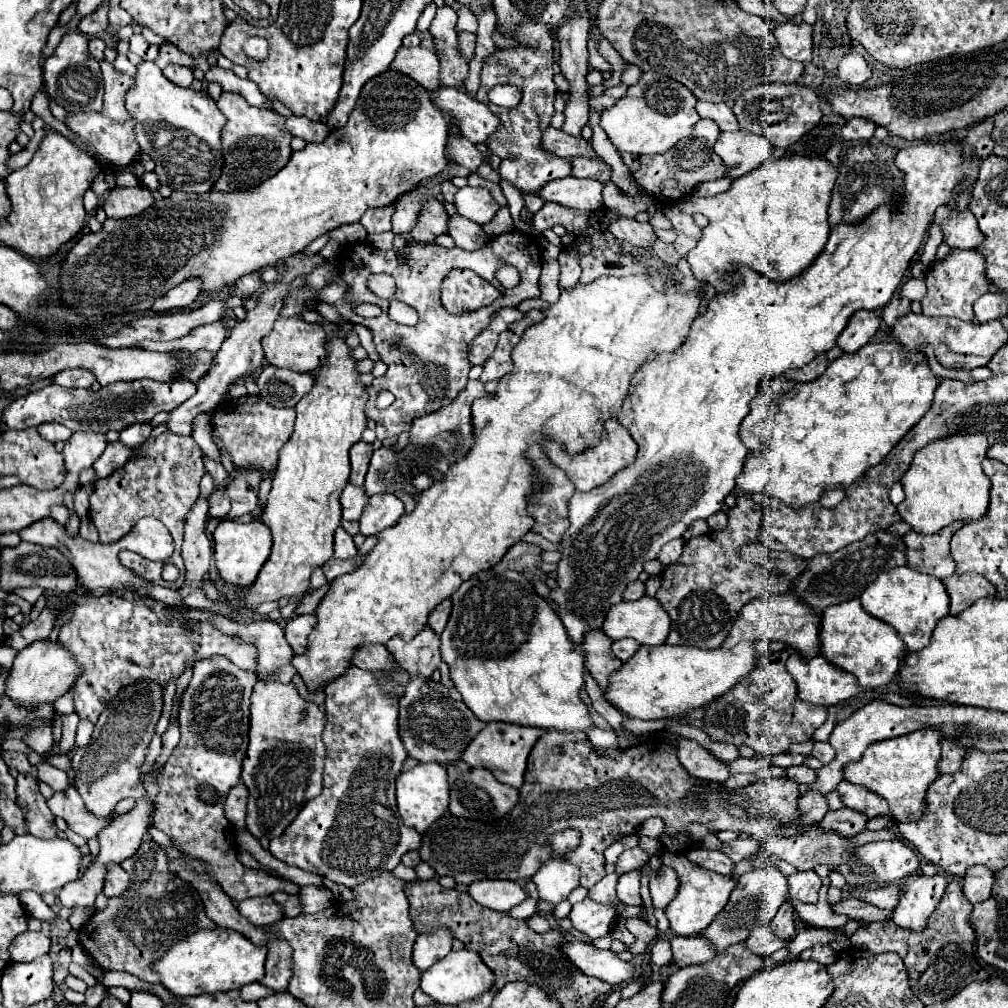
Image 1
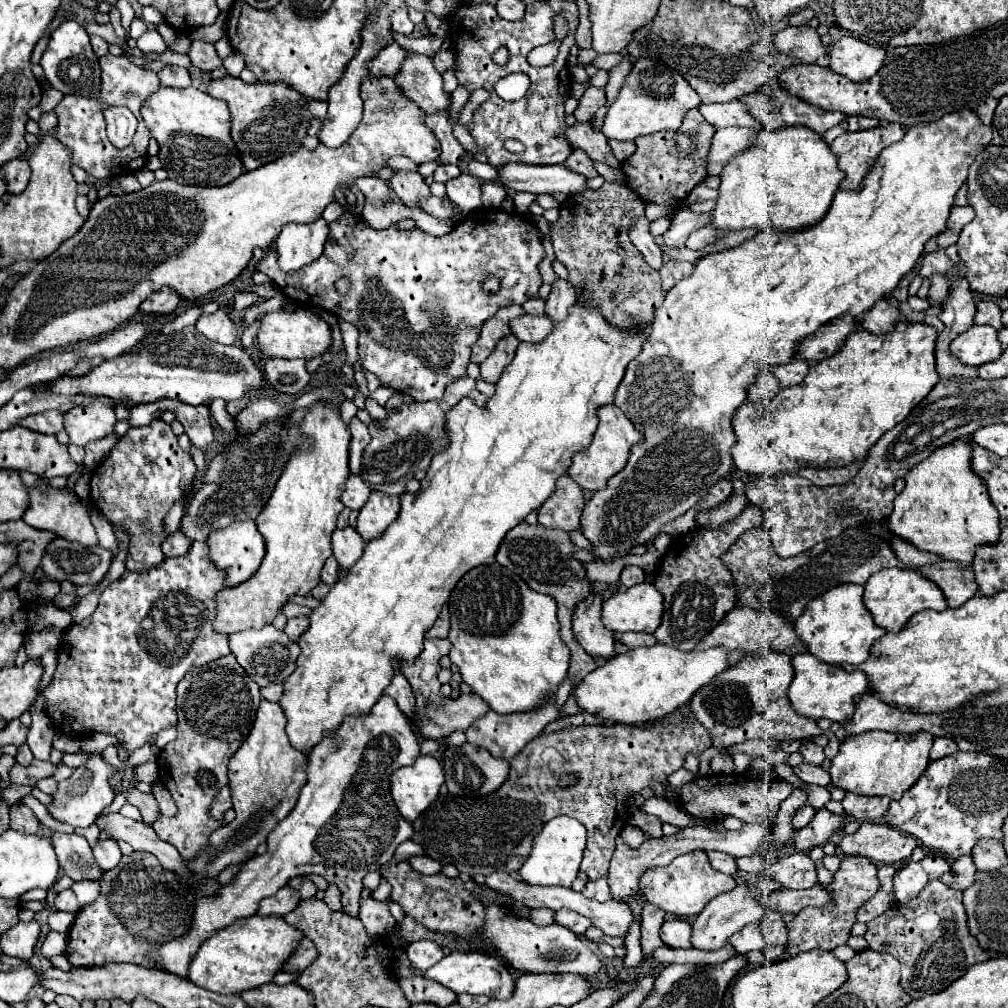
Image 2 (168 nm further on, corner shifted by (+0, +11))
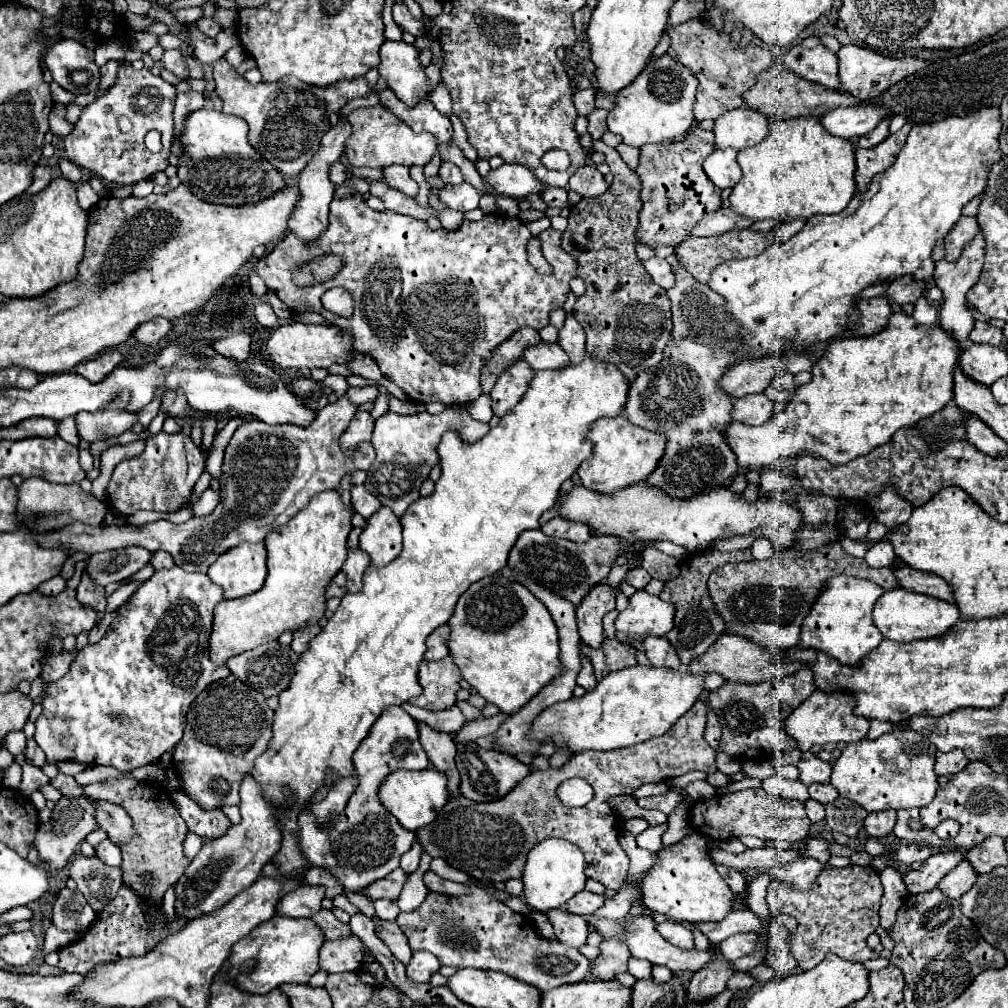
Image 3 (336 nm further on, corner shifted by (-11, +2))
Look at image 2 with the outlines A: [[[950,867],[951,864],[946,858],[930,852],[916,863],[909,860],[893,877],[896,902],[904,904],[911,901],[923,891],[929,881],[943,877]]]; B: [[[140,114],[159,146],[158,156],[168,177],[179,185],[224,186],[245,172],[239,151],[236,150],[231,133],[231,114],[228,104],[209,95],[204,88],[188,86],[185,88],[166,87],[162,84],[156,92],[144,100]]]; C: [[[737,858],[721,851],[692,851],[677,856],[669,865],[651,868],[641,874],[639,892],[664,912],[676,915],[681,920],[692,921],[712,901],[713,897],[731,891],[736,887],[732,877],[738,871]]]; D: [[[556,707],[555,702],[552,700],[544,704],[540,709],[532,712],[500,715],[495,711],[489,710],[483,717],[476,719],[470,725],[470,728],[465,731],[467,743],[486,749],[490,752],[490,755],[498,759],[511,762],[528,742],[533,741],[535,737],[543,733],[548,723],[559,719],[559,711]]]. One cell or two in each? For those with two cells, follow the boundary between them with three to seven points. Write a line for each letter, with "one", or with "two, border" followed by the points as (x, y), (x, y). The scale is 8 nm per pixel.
A: one
B: one
C: two, border (705, 852), (709, 863), (714, 868), (731, 876)
D: one

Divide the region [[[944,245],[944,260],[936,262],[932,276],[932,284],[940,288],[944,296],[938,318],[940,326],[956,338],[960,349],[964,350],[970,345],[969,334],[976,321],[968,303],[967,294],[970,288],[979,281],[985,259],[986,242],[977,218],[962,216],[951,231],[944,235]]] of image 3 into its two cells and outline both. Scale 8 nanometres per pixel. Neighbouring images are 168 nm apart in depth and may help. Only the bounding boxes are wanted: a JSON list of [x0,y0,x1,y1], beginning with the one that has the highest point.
[[944,216,980,262],[932,231,985,350]]

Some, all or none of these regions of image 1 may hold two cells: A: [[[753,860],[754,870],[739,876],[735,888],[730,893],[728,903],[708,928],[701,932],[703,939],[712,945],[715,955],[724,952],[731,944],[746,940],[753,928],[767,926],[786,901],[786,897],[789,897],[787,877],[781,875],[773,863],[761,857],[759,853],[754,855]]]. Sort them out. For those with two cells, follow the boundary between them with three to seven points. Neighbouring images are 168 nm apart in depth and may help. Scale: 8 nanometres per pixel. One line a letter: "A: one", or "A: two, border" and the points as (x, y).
A: one

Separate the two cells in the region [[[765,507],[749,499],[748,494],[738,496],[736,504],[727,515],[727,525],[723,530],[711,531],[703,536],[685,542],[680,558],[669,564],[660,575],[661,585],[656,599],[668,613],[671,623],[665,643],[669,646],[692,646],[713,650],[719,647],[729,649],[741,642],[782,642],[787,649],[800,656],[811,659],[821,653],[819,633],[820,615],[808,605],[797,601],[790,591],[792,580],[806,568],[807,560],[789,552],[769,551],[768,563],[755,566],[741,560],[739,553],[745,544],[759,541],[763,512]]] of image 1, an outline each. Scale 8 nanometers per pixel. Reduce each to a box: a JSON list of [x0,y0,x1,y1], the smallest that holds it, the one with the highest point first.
[[655,494,807,650],[721,591,821,659]]

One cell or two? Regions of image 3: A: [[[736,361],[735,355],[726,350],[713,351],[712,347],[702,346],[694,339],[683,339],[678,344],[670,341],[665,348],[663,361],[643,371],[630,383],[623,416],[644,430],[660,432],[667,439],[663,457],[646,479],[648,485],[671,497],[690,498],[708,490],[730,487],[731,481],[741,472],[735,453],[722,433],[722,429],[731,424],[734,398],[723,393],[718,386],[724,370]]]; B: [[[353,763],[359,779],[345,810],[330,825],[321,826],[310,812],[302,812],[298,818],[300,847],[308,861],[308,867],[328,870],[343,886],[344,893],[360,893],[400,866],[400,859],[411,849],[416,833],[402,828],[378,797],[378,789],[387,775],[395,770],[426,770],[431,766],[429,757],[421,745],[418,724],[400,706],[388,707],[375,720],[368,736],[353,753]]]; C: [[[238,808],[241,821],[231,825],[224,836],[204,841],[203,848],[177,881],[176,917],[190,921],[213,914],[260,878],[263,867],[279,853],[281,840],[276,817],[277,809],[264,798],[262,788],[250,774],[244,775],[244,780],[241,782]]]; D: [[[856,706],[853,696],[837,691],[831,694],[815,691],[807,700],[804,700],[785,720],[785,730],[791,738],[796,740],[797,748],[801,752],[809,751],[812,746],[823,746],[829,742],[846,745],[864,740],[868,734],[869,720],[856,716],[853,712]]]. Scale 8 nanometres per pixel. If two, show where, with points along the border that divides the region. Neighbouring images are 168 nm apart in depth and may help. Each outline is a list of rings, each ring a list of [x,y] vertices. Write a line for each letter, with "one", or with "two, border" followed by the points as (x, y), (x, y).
A: one
B: one
C: one
D: one

